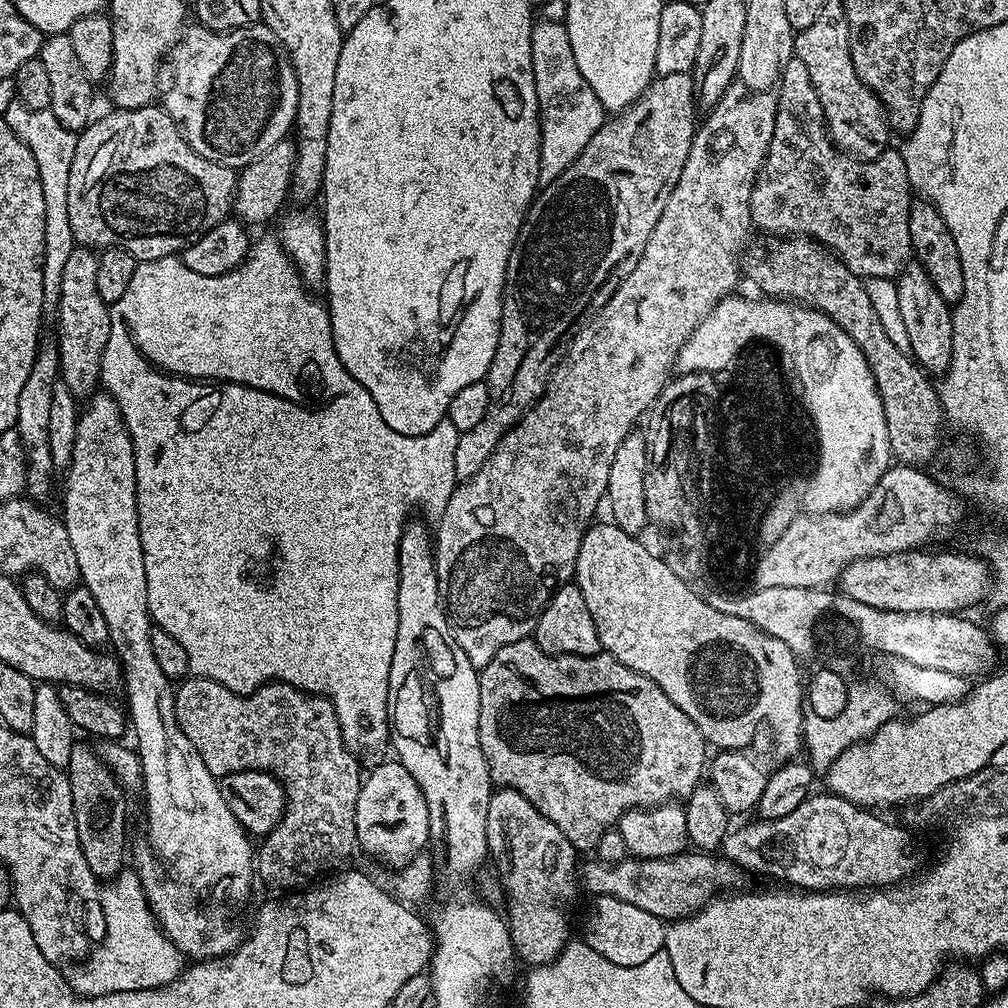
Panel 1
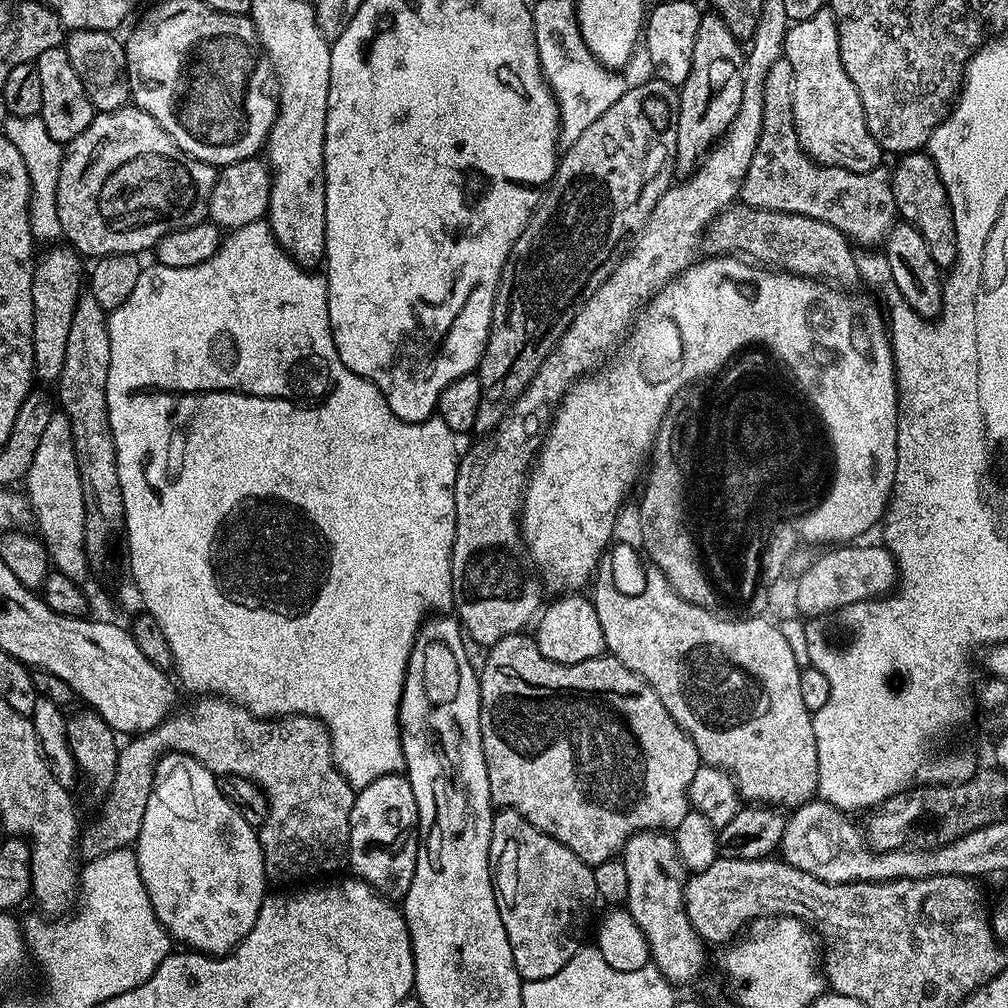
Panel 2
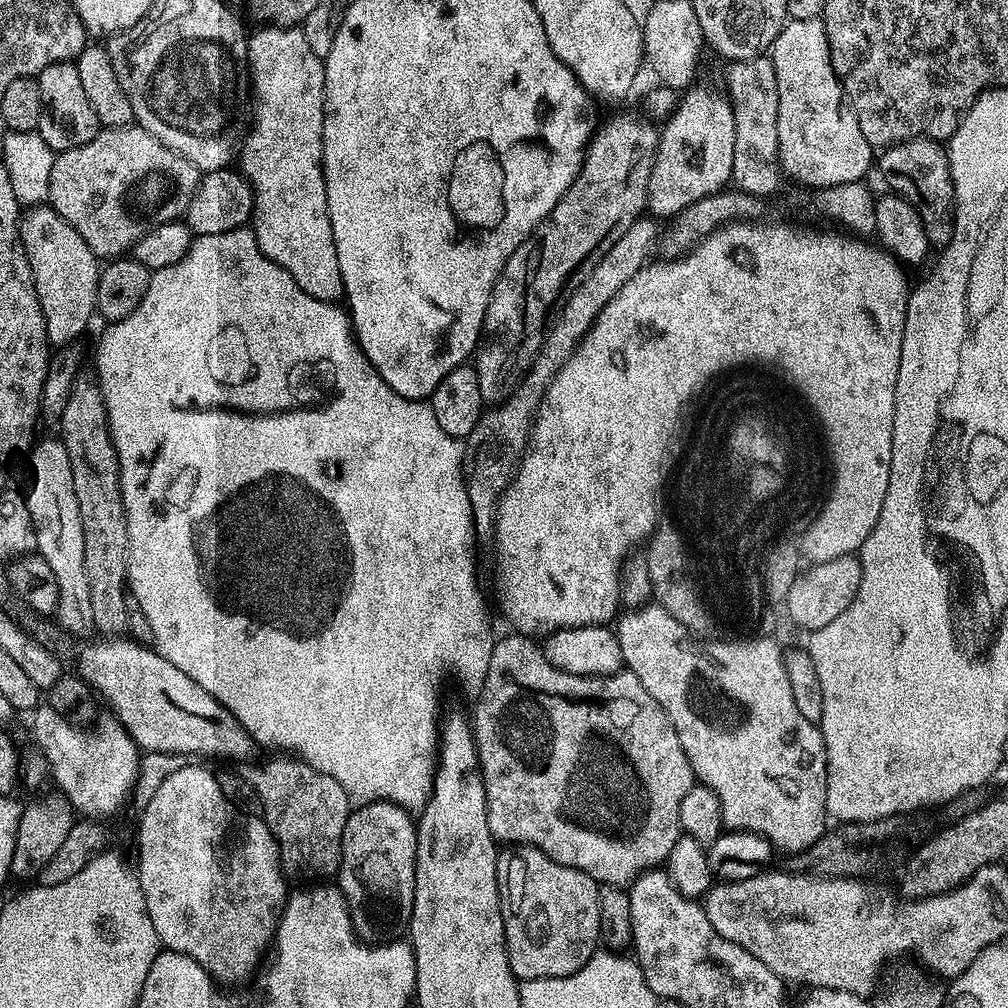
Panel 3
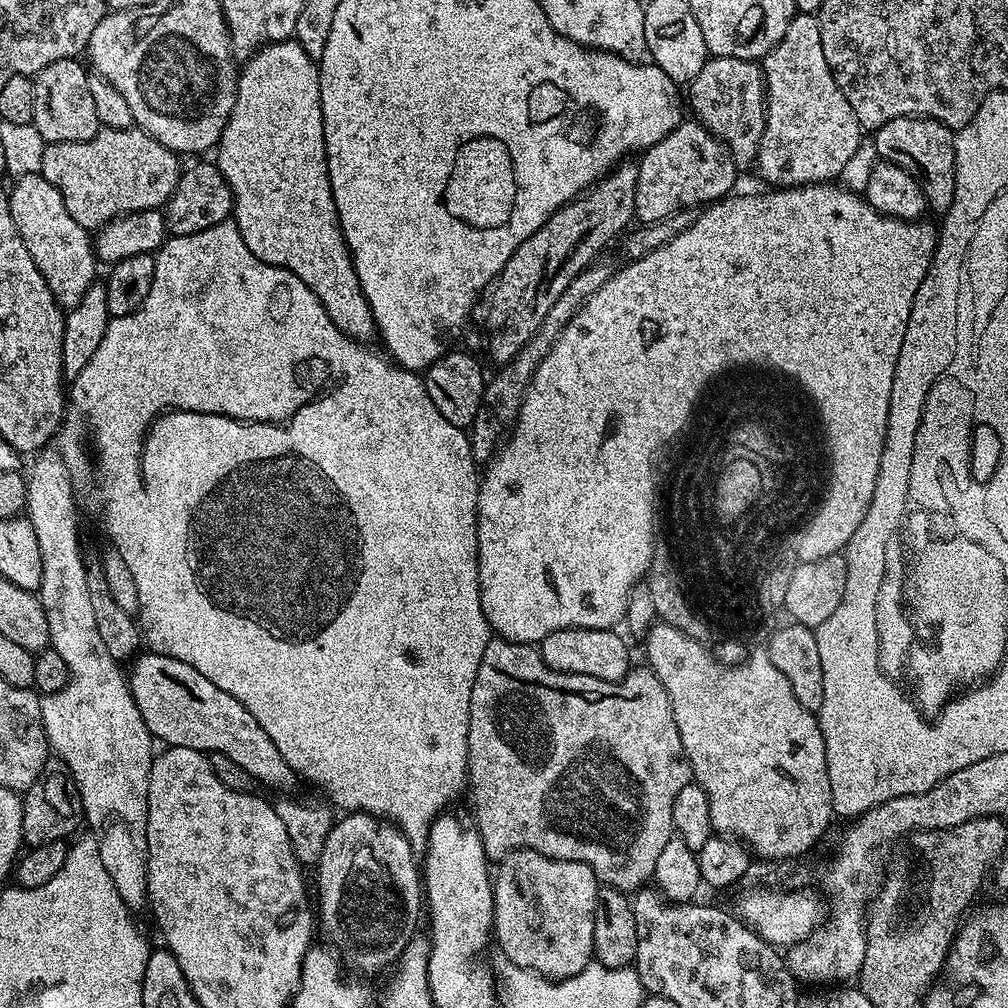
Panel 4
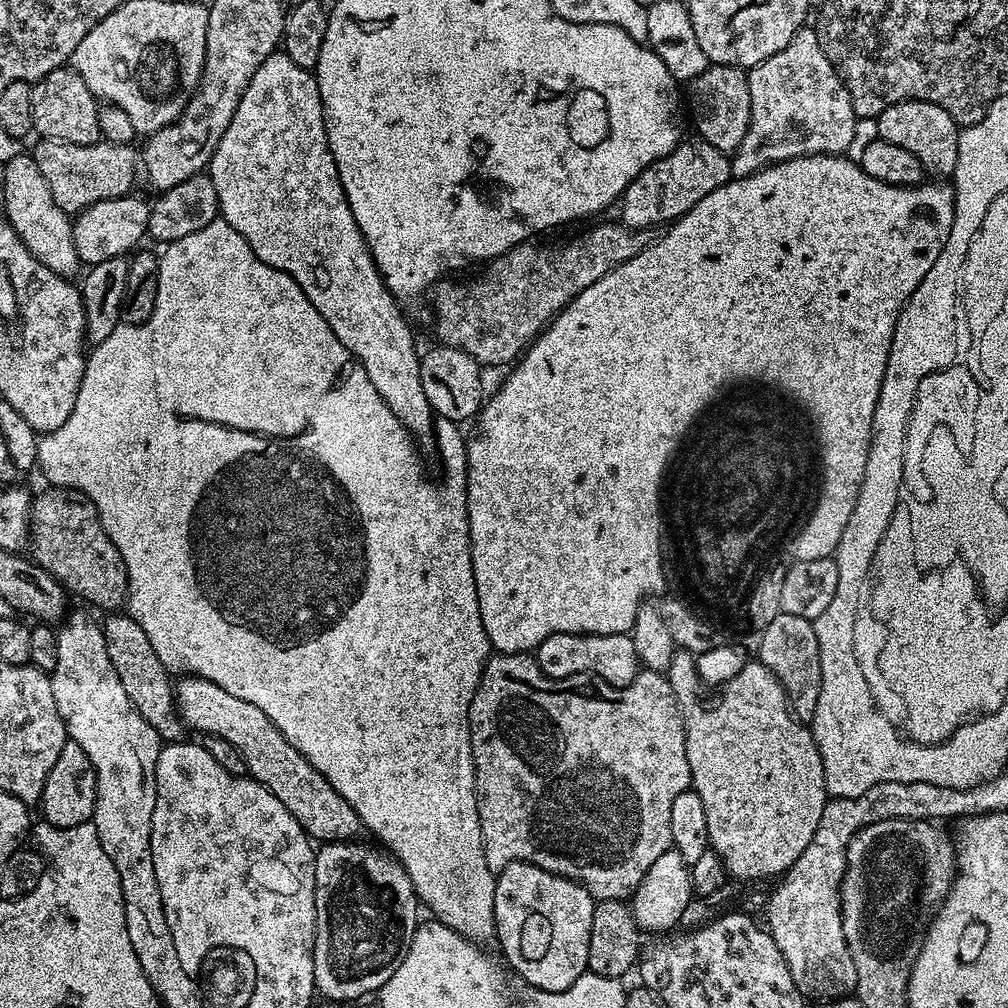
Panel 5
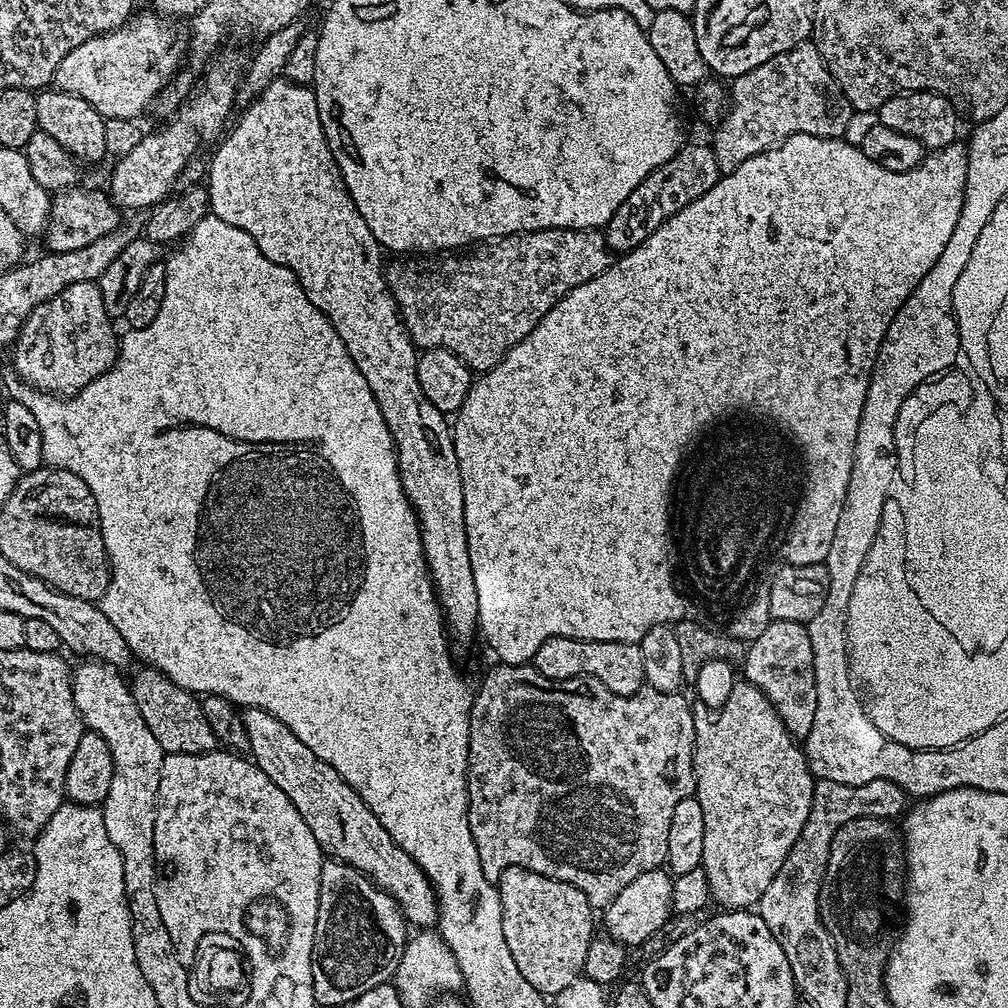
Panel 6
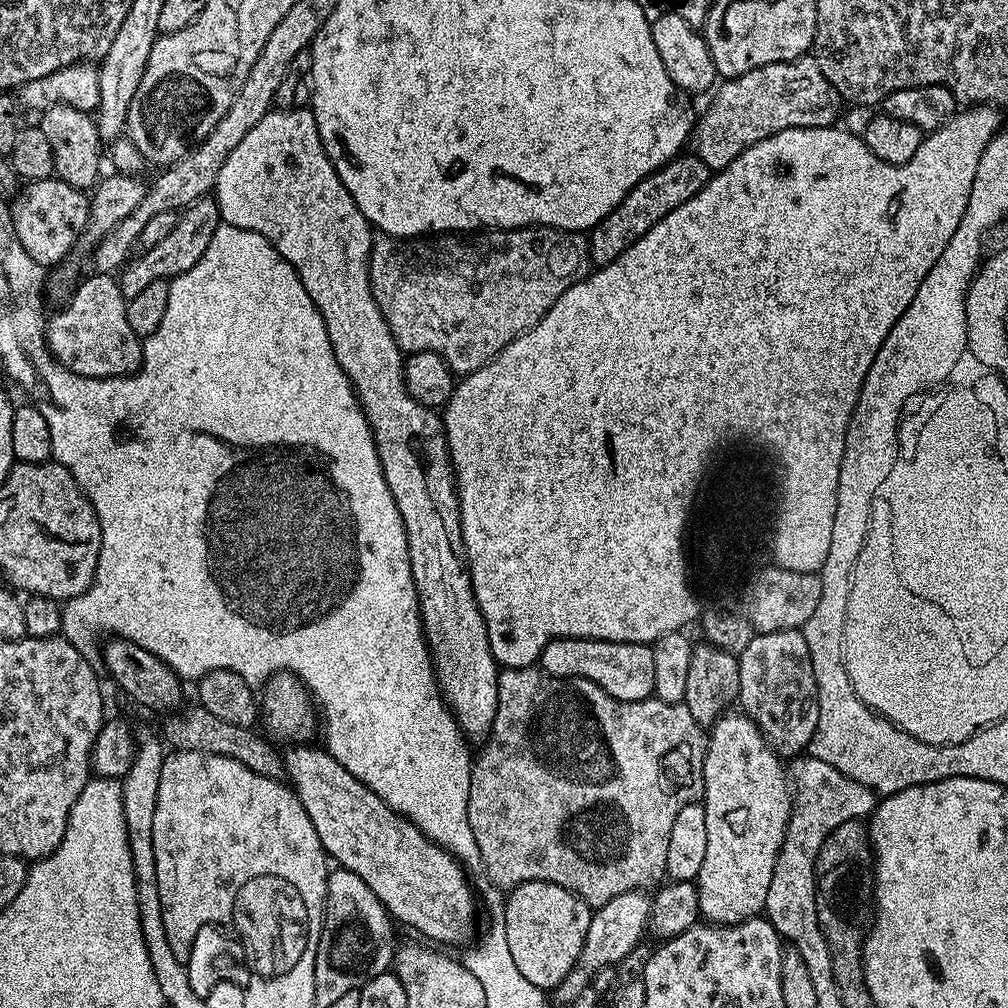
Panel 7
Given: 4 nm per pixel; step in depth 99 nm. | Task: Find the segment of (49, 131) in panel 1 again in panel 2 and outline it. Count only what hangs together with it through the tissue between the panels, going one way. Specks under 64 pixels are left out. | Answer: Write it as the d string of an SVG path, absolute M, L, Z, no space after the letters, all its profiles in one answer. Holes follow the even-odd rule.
M8 116L2 125L2 135L10 138L14 146L18 146L18 154L22 154L22 162L26 162L26 170L30 174L30 230L33 241L44 243L44 246L59 241L62 236L62 222L58 222L58 174L62 170L64 148L61 141L50 138L46 130L46 122L39 116Z

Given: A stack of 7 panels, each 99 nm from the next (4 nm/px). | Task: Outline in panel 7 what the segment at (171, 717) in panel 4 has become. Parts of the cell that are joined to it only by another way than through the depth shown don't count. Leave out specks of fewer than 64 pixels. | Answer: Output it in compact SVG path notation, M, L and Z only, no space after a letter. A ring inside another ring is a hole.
M300 742L292 748L288 753L284 752L282 759L284 762L284 776L297 798L302 802L302 806L306 810L306 814L310 814L310 822L314 822L314 830L318 830L318 838L322 842L324 851L339 867L350 870L354 874L358 874L358 878L362 878L362 882L366 882L366 886L370 886L370 890L374 890L374 894L378 898L378 902L382 902L382 906L388 911L389 916L397 925L405 924L408 928L413 928L416 932L421 932L425 936L423 939L428 942L440 944L456 944L459 940L464 940L472 932L472 927L476 924L476 904L478 908L478 900L472 897L472 888L468 885L470 879L469 873L463 864L452 856L446 849L439 848L432 840L428 840L418 830L418 826L414 826L405 816L400 816L390 806L386 806L386 802L382 802L382 798L378 798L378 794L374 794L374 790L370 790L362 782L358 782L358 778L354 778L354 774L350 774L350 770L346 770L346 766L342 766L335 758L328 753L323 747L308 748L307 743Z

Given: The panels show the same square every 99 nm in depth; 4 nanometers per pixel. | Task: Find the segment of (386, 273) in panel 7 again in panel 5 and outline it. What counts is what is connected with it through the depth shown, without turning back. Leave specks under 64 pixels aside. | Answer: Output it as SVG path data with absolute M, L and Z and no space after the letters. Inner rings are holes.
M622 222L616 224L596 224L593 228L585 230L581 236L576 236L573 240L568 240L565 244L536 244L540 242L525 242L515 244L506 254L496 257L487 265L488 273L480 276L477 280L468 280L465 284L444 284L448 282L440 282L435 285L432 296L432 312L436 315L436 336L441 345L445 348L457 348L466 354L470 354L470 358L474 358L482 366L488 364L508 364L511 365L527 349L529 343L536 339L541 332L544 331L546 325L556 315L559 314L564 307L569 304L576 295L582 290L586 290L586 286L590 286L594 282L598 282L598 278L602 278L606 274L610 274L610 270L614 270L618 266L622 266L622 262L630 262L630 258L634 258L634 254L642 254L642 250L646 250L646 246L650 246L660 235L662 235L659 227L655 228L628 228Z

